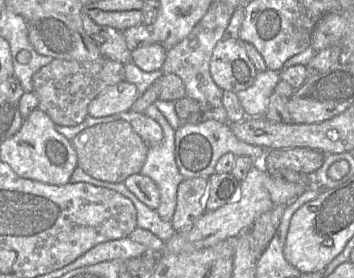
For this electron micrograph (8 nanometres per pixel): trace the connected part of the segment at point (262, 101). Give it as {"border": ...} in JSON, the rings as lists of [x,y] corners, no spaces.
{"border":[[[267,69],[264,72],[257,72],[252,86],[235,93],[246,116],[265,117],[270,96],[280,80],[279,72]]]}

